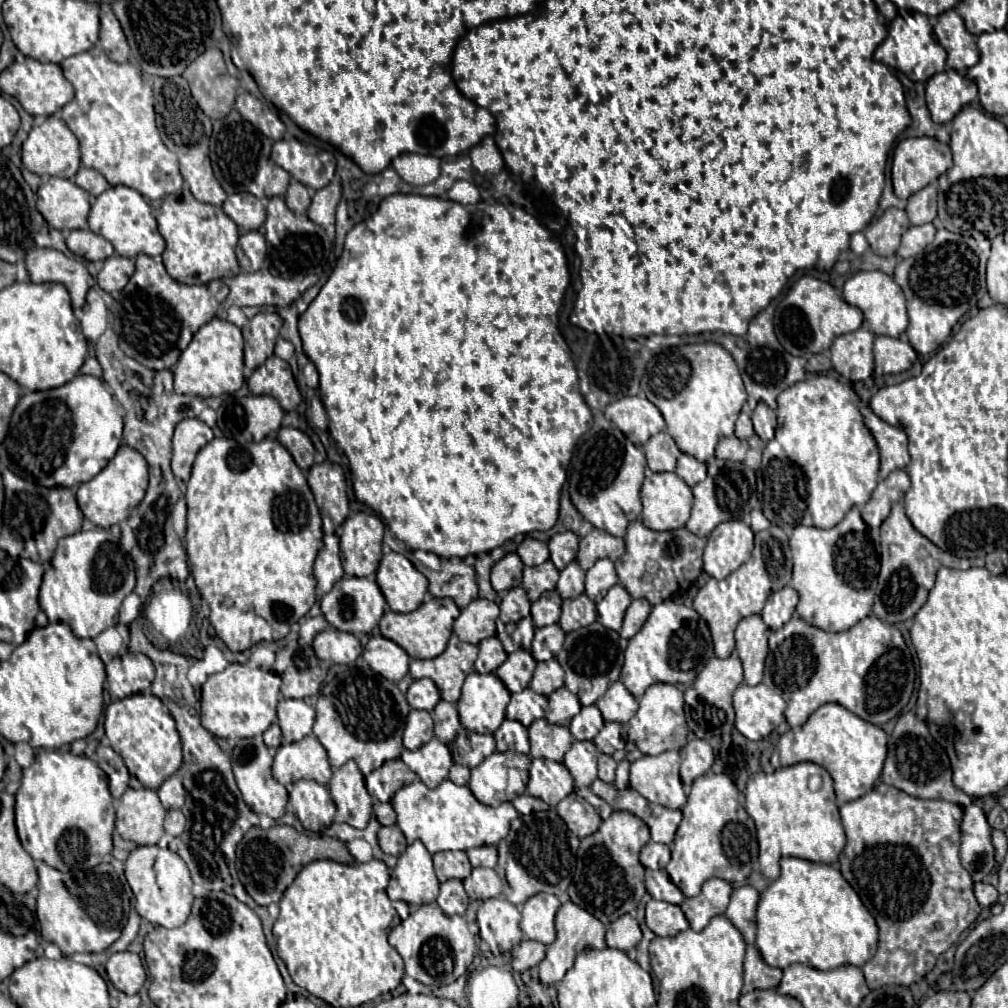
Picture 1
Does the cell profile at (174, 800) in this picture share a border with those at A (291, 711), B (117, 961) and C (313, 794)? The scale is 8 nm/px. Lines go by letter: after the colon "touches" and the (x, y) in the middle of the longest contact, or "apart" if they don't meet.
A: apart
B: apart
C: apart

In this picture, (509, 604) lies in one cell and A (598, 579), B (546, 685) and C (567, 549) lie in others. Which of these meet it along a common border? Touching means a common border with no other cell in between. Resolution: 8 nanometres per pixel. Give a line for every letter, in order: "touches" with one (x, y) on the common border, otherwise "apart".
A: apart
B: apart
C: apart

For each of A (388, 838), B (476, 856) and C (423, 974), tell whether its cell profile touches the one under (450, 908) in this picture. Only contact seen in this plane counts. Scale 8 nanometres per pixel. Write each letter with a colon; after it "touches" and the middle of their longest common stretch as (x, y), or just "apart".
A: apart
B: apart
C: touches (446, 913)

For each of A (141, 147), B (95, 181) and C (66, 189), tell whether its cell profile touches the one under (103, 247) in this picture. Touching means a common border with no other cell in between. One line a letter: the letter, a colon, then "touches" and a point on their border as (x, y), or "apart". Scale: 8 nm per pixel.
A: apart
B: apart
C: touches (76, 228)

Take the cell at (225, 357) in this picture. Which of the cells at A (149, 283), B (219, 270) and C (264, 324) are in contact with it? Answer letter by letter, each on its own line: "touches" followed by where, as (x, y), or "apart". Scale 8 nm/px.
A: touches (191, 340)
B: apart
C: touches (243, 348)

